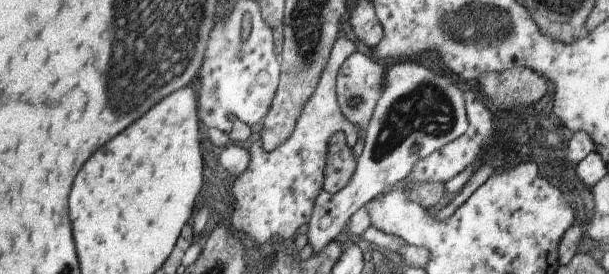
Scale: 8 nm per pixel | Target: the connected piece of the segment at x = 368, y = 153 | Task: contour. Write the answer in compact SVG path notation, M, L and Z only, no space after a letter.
M418 60L387 63L384 91L376 103L370 125L362 136L364 148L357 161L354 175L350 177L346 187L338 193L330 195L322 190L316 199L316 205L308 222L308 231L306 231L308 245L312 247L312 255L324 251L324 247L328 247L328 243L336 239L340 231L348 225L350 216L354 215L362 205L366 205L376 195L384 193L388 187L396 185L398 181L402 181L412 171L416 161L444 147L447 143L453 142L456 138L464 136L468 129L468 119L466 118L466 103L462 95L464 95L463 91L460 91L454 83L450 83L444 77L420 65Z

